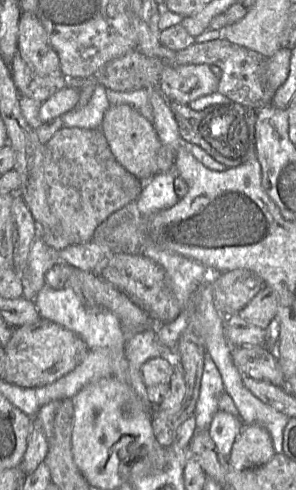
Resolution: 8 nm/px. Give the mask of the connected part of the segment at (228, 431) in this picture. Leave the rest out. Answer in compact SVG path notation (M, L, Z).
M218 409L208 427L208 432L218 451L228 457L237 435L244 426L242 420L233 414Z

